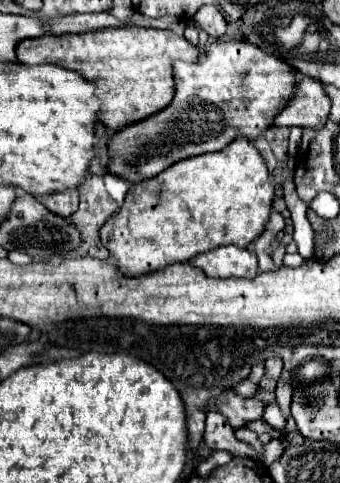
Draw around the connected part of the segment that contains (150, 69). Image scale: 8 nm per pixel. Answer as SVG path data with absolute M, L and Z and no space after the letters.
M130 26L104 28L84 34L44 34L22 40L16 48L16 54L18 60L26 66L56 64L94 82L102 92L100 122L110 132L118 132L120 128L136 124L138 120L146 120L152 114L164 110L174 98L174 60L196 62L200 50L170 30Z

